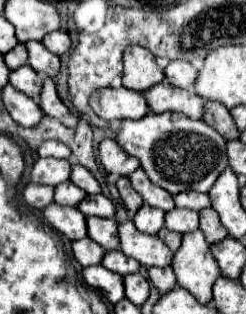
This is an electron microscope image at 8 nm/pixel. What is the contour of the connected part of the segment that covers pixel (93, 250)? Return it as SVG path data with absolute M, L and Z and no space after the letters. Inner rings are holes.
M89 237L81 239L81 241L73 241L73 255L75 259L83 265L83 267L91 267L91 265L99 265L105 251L101 249L101 245L97 245L95 241L91 241Z

